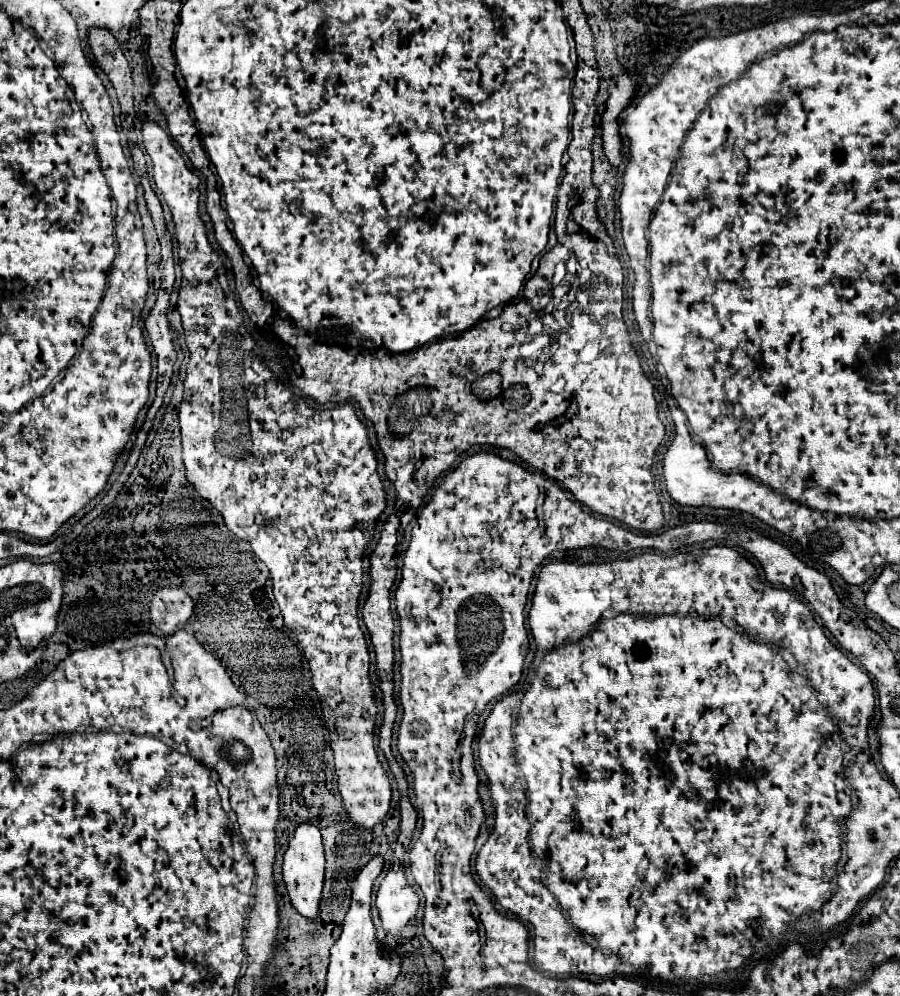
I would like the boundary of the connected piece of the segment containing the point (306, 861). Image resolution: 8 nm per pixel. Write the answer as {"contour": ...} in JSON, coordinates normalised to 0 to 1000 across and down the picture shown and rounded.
{"contour":[[[336,825],[329,831],[329,835],[316,855],[316,886],[318,886],[318,894],[320,894],[322,906],[329,912],[329,916],[342,924],[351,924],[353,914],[356,914],[356,906],[358,906],[360,851],[358,851],[356,833],[351,829],[347,829],[344,825]]]}

